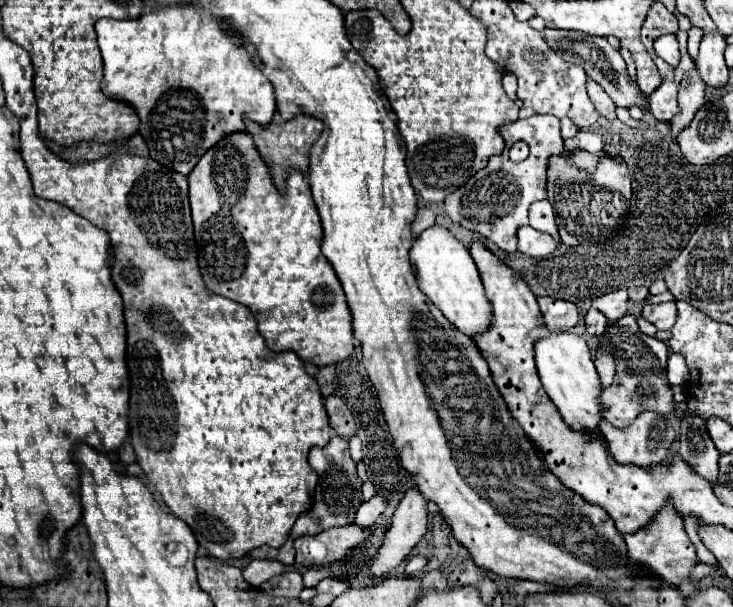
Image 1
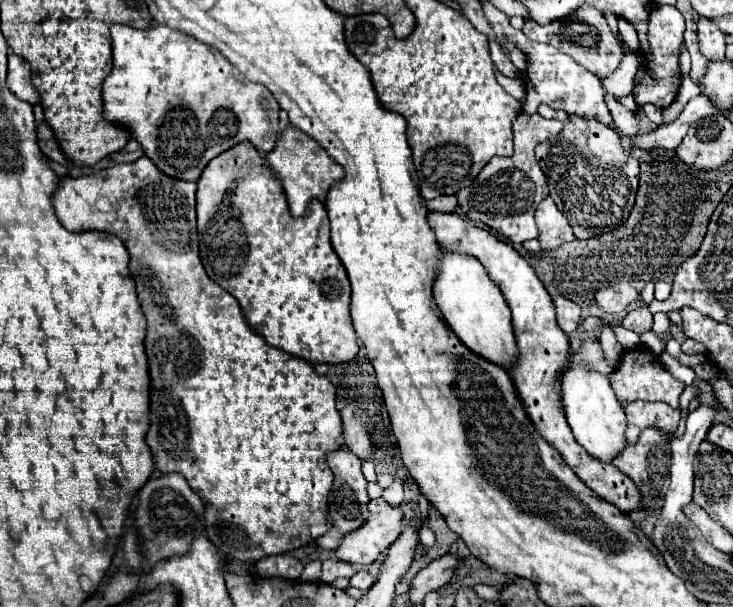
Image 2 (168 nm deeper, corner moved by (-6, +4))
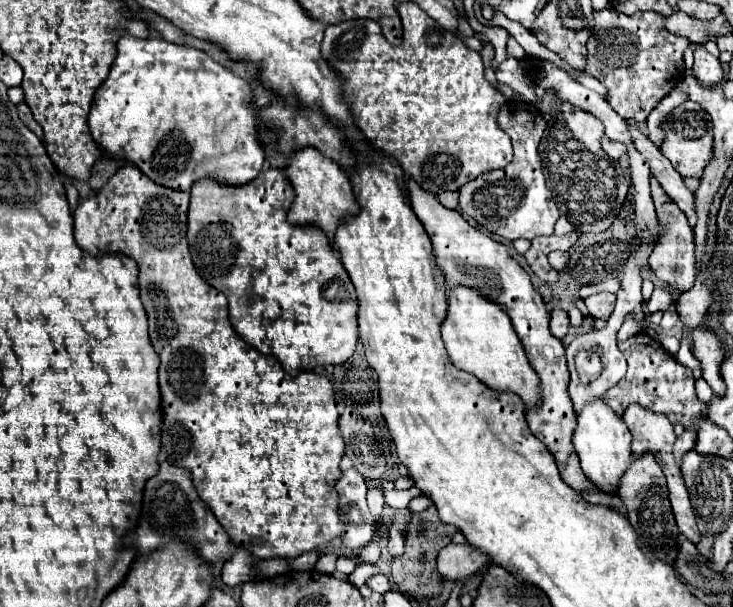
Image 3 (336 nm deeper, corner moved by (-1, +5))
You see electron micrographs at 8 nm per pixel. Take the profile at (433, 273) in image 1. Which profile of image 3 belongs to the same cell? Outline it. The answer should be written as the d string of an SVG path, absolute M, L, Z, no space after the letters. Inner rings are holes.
M453 286L449 290L447 316L441 324L441 334L457 368L469 370L487 386L493 386L493 390L513 390L521 396L525 406L533 406L533 402L537 402L537 374L529 366L511 320L499 304L493 304L469 286Z

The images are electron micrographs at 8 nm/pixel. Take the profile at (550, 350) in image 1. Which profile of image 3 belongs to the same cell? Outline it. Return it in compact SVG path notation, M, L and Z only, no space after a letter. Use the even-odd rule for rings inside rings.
M597 398L583 406L577 414L577 428L573 432L573 446L581 458L581 468L585 476L605 492L615 492L621 474L627 470L631 458L631 432L623 418L613 414L605 400Z

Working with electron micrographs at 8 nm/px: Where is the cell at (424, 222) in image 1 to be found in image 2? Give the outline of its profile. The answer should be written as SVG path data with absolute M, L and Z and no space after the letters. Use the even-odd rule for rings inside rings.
M442 195L442 197L436 197L432 201L426 201L426 205L430 211L448 213L448 211L454 211L458 207L458 201L456 201L456 195Z

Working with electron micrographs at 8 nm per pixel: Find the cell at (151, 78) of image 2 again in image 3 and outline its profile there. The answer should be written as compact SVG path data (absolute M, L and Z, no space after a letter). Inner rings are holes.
M119 38L117 58L107 80L95 92L87 124L105 156L125 158L141 168L141 172L153 182L173 190L189 190L193 182L205 176L237 186L253 180L261 172L265 160L263 148L257 140L253 82L233 74L203 50L171 44L163 38Z

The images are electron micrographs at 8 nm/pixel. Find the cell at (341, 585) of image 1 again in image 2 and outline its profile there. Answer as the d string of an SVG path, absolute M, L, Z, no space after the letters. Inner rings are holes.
M358 571L358 573L350 579L350 585L352 585L352 587L358 587L358 589L362 589L362 591L368 591L368 589L374 585L374 581L376 581L376 577L370 575L368 571Z

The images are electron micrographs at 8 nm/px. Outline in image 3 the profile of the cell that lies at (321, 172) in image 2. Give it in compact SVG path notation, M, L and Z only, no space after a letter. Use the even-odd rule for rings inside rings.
M307 146L291 154L285 174L295 190L295 200L287 212L287 220L291 224L315 224L319 226L329 238L333 238L335 228L343 214L357 214L359 206L353 198L353 190L349 184L347 174L335 164L331 158L323 156L317 148Z

